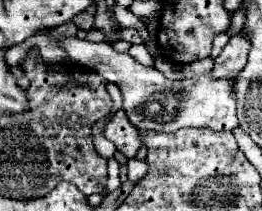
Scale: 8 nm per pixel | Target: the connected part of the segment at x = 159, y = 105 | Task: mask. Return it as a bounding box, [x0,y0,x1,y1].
[55,37,239,133]

